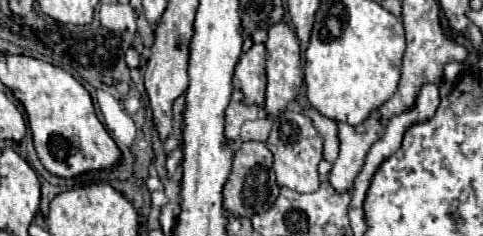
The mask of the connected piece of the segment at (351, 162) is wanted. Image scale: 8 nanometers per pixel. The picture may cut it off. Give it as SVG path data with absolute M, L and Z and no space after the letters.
M371 114L357 126L337 124L337 128L339 128L341 152L339 158L333 162L329 180L337 192L347 192L351 190L353 180L365 162L367 150L383 136L385 124Z

